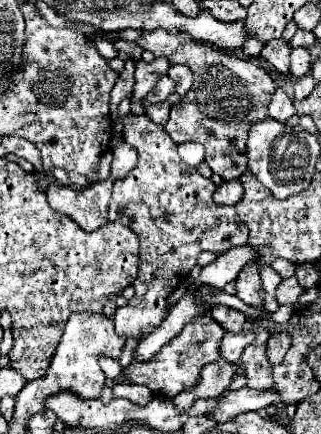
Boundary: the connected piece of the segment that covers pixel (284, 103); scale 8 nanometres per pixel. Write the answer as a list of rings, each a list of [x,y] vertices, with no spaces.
[[[278,87],[276,89],[276,93],[274,93],[274,97],[272,97],[272,103],[270,103],[270,107],[268,107],[268,115],[272,117],[272,119],[276,119],[276,121],[288,121],[292,115],[296,115],[296,109],[294,109],[294,105],[292,105],[292,101],[290,101],[290,97]]]

